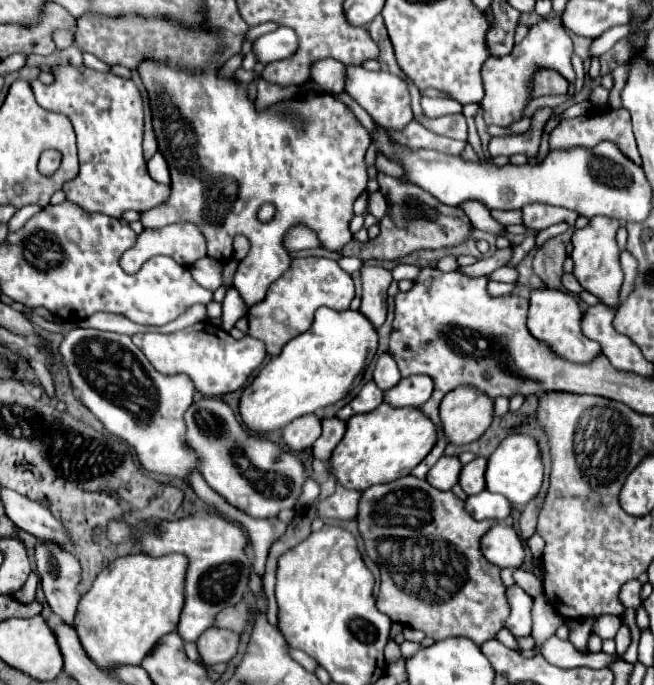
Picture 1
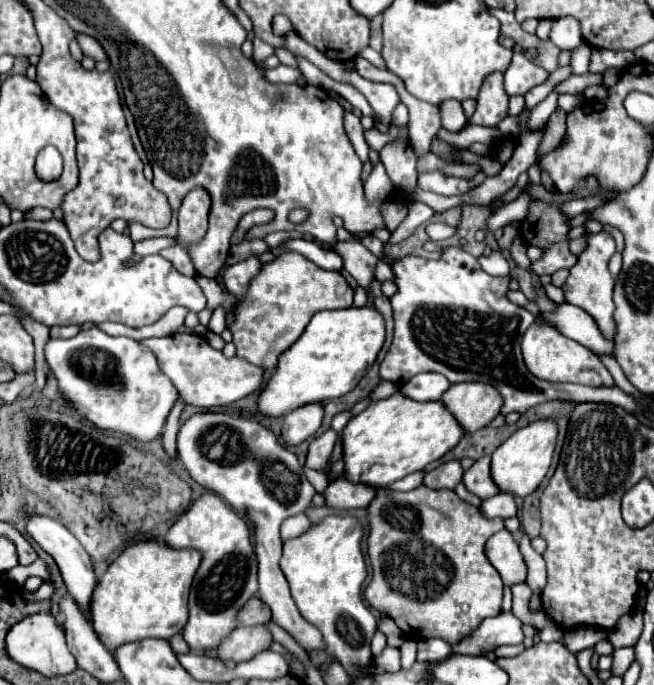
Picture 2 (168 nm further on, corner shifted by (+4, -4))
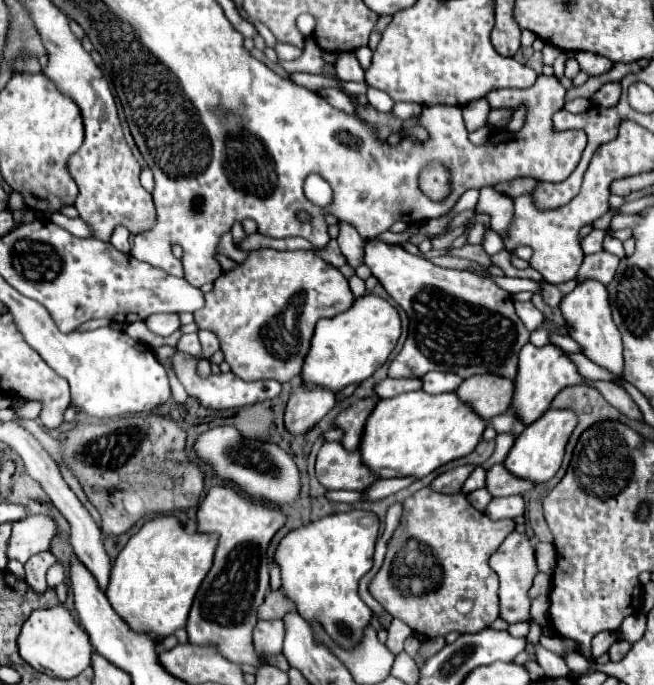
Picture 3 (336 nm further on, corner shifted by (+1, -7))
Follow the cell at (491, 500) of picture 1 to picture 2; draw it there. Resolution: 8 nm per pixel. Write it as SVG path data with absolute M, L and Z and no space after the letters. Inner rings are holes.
M496 494L492 498L486 498L480 506L480 512L486 518L512 518L516 516L516 502L512 494Z

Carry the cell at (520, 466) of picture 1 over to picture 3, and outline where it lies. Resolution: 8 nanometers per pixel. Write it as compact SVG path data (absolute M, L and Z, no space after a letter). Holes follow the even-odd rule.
M549 409L535 423L525 427L525 431L515 439L515 445L511 447L511 451L505 459L505 467L513 475L523 477L523 479L531 479L535 483L549 481L561 467L561 461L565 455L565 445L571 437L575 425L577 425L575 411L571 411L571 409Z

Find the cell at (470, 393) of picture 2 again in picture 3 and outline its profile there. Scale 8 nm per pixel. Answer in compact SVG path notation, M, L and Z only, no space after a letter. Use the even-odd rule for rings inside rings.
M493 373L475 375L461 383L457 395L469 403L485 421L501 415L509 409L515 383L507 377L495 377Z

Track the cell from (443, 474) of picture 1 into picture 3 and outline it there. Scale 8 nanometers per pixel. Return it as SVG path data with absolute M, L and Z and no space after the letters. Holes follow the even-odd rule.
M463 465L463 467L455 467L451 471L445 471L431 483L431 489L439 491L439 493L459 493L465 479L469 477L469 473L473 469L475 469L473 465Z

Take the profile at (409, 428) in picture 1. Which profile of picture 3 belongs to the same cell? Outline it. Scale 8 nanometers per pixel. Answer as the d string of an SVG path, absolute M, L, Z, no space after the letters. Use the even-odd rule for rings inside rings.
M411 391L391 399L381 399L367 419L361 457L363 463L379 477L425 477L437 467L469 455L487 427L469 403L463 403L457 393L429 395L425 391Z

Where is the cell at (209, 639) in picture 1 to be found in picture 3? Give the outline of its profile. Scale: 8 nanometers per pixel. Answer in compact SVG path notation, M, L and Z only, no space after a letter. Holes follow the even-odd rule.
M259 621L253 631L253 641L257 651L261 653L281 653L283 649L283 639L285 639L285 623L279 621Z

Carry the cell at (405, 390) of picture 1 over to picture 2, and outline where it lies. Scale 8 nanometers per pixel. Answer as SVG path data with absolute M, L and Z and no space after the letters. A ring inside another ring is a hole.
M424 372L416 374L412 380L408 380L400 392L412 400L418 402L430 402L430 400L440 400L442 394L448 390L450 382L436 372Z

